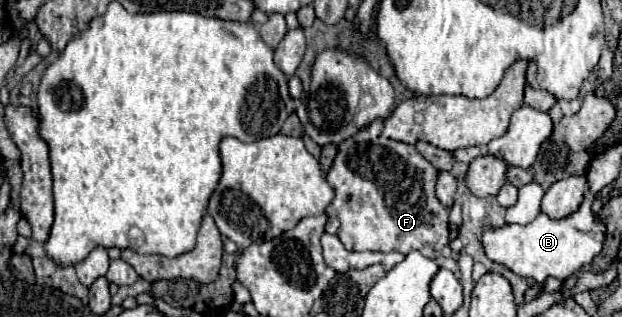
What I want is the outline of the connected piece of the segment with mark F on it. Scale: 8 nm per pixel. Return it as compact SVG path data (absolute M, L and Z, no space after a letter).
M378 118L369 126L361 128L351 138L343 140L337 146L337 156L333 158L331 170L327 174L327 182L335 190L335 198L331 206L337 212L341 222L337 230L337 238L343 242L347 250L371 250L371 252L401 252L409 254L411 250L419 250L427 258L439 258L443 246L449 244L449 210L435 196L435 180L437 170L415 150L415 146L405 142L395 142L389 138L381 138L381 123Z

